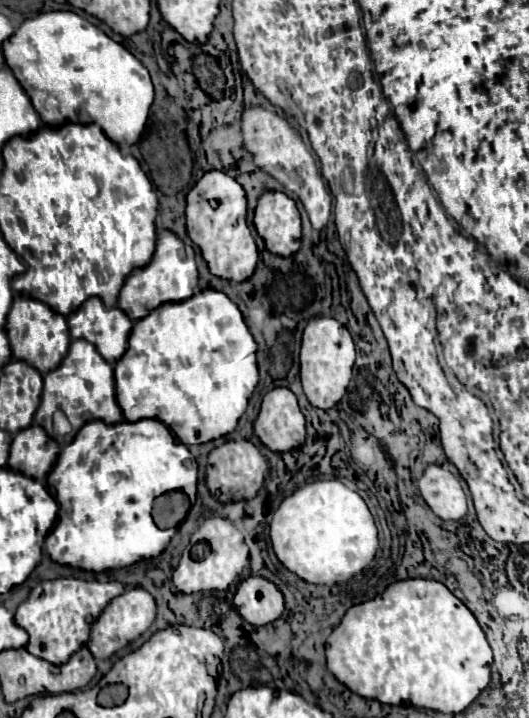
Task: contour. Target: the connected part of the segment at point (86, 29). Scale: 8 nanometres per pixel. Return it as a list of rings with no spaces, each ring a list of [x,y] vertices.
[[[59,10],[27,18],[19,26],[19,30],[3,42],[3,56],[5,64],[11,68],[23,90],[29,94],[43,124],[99,124],[103,132],[119,146],[131,146],[141,138],[147,124],[149,108],[153,104],[153,84],[149,72],[131,52],[127,52],[121,44],[111,40],[105,32],[101,32],[97,26],[77,16],[75,12]]]

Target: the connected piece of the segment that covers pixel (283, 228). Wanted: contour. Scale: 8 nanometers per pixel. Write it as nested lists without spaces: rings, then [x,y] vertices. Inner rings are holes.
[[[267,190],[255,208],[255,228],[269,252],[291,256],[301,244],[301,216],[285,192]]]

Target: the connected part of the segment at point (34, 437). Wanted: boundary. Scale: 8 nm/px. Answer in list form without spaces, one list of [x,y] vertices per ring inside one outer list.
[[[29,426],[13,436],[9,468],[29,478],[45,480],[59,454],[59,444],[41,426]]]

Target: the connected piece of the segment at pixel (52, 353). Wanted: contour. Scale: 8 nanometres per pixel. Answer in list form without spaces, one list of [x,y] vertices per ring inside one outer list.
[[[15,298],[13,300],[11,312],[9,312],[9,318],[5,324],[5,332],[7,332],[9,344],[11,344],[13,356],[17,360],[29,362],[29,366],[39,370],[41,374],[47,374],[49,370],[55,370],[59,366],[59,362],[67,354],[67,348],[71,342],[65,316],[53,312],[49,306],[45,306],[43,302],[37,302],[33,298]]]

